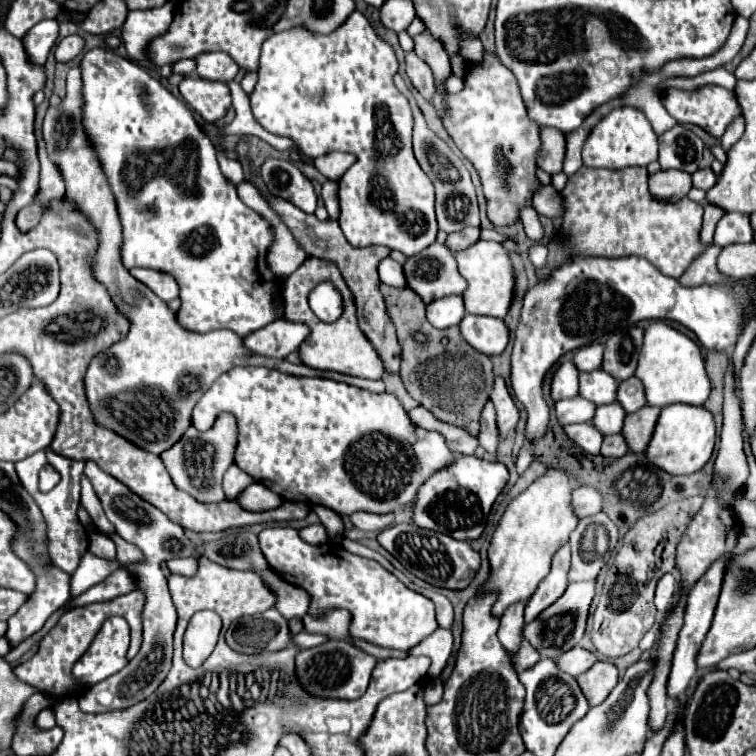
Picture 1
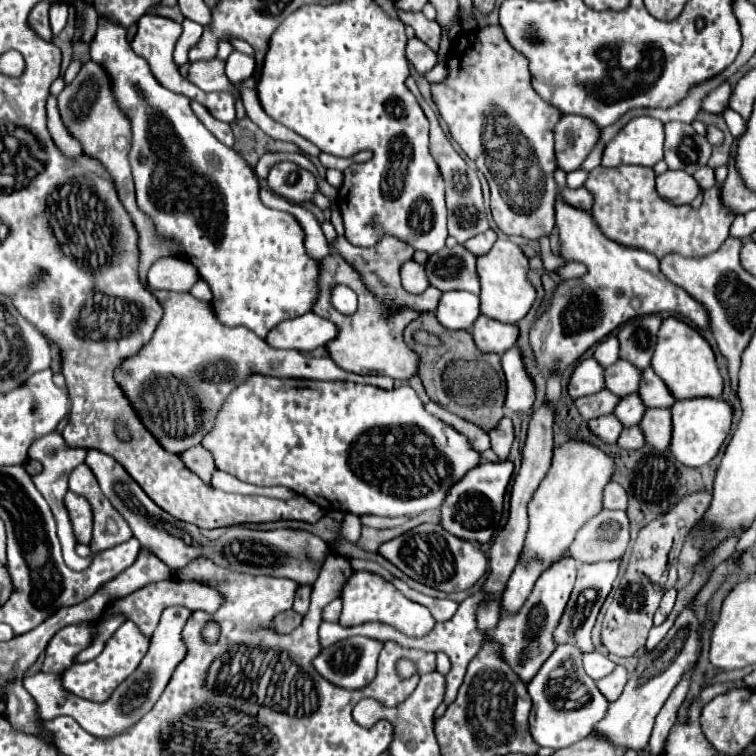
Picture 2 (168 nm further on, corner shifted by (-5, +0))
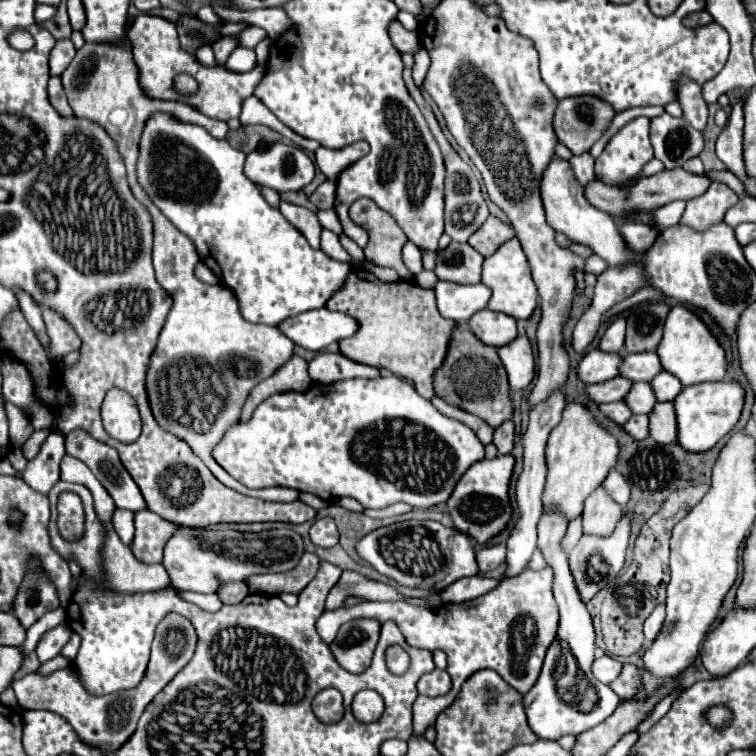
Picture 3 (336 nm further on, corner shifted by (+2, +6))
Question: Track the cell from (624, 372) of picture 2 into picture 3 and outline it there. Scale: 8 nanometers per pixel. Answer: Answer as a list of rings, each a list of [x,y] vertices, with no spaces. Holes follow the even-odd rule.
[[[634,353],[624,355],[624,363],[620,365],[620,375],[632,381],[650,381],[660,371],[664,371],[658,353]]]

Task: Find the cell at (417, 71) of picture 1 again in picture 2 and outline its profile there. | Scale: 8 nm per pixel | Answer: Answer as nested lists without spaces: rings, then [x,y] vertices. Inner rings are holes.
[[[417,37],[407,41],[407,59],[413,63],[413,67],[419,71],[419,75],[425,75],[437,63],[437,55]]]

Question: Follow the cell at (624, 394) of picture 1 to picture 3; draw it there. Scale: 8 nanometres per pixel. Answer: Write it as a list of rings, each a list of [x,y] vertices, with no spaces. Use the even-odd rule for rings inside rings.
[[[662,371],[660,375],[656,375],[656,379],[652,379],[652,389],[656,391],[658,401],[674,401],[682,391],[682,383],[678,377]]]

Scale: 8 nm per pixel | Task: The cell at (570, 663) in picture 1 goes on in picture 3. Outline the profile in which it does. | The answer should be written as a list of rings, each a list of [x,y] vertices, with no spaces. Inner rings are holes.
[[[608,655],[596,659],[594,665],[592,665],[594,677],[596,677],[598,681],[606,683],[606,685],[610,685],[610,683],[620,675],[620,671],[622,671],[622,663],[616,661],[616,659],[612,659],[612,657],[608,657]]]

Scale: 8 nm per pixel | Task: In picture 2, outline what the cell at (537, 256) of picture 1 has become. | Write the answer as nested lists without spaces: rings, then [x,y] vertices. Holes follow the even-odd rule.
[[[567,263],[567,265],[561,265],[557,269],[557,275],[561,279],[571,279],[571,277],[579,277],[585,273],[585,267],[581,263]]]

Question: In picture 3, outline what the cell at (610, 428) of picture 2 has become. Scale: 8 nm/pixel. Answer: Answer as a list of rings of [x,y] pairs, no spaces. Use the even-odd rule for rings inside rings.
[[[626,401],[604,403],[604,405],[600,405],[600,409],[602,409],[604,415],[608,415],[610,419],[614,419],[614,421],[620,423],[620,425],[624,425],[624,423],[632,417],[632,411],[630,411],[630,407],[626,405]]]

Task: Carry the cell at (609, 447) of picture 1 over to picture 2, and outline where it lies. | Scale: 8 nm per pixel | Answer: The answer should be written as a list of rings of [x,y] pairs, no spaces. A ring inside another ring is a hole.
[[[635,425],[635,427],[627,427],[627,429],[621,431],[621,435],[617,439],[617,445],[621,449],[641,449],[645,445],[645,439],[643,439],[643,433],[639,431],[639,427]]]

